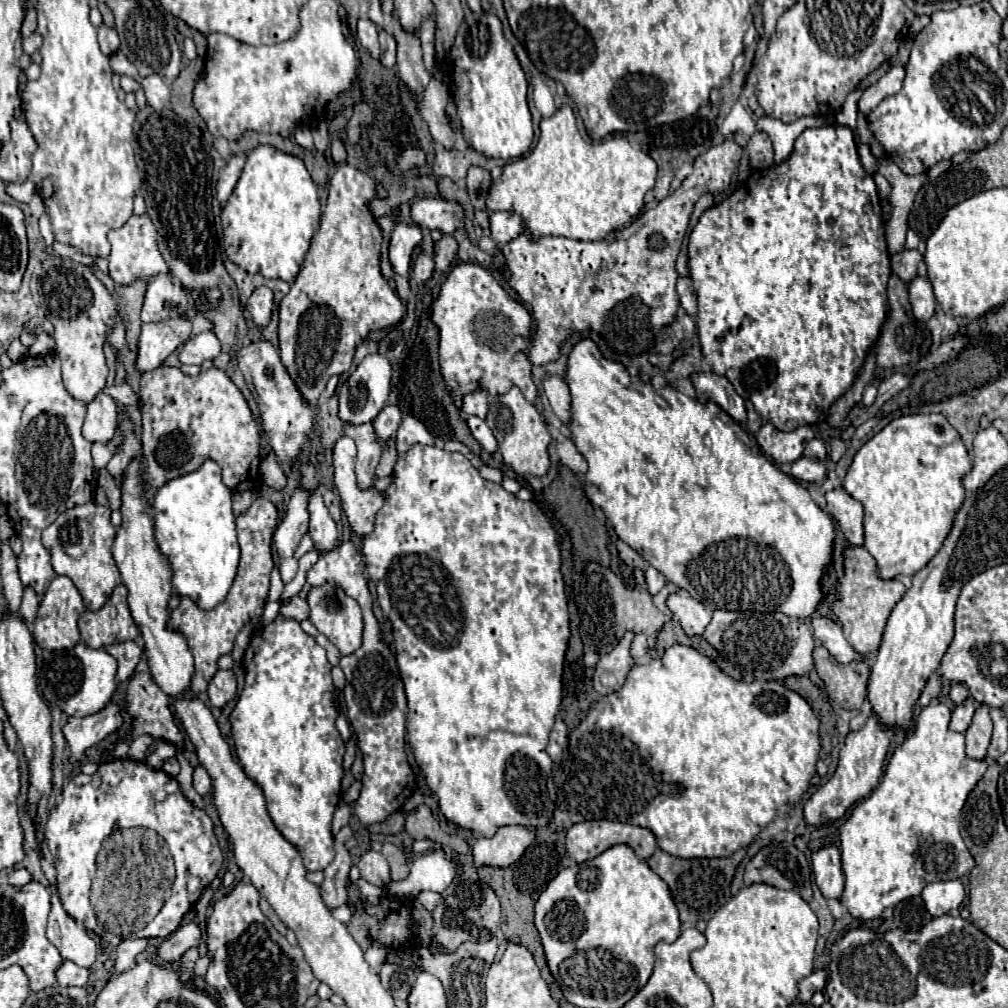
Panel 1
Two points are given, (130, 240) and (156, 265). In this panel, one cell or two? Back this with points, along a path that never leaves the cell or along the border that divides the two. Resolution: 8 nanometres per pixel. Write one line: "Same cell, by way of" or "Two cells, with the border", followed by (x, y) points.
Same cell, by way of (142, 252)

